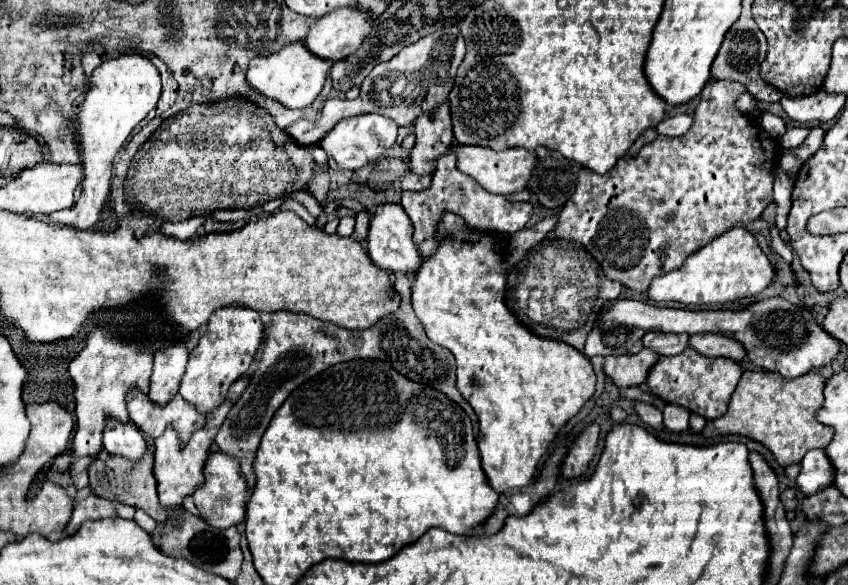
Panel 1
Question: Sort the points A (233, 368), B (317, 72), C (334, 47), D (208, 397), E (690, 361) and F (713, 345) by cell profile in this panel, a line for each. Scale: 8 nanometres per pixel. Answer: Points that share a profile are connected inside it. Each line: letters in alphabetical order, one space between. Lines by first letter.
A D
B
C
E
F

